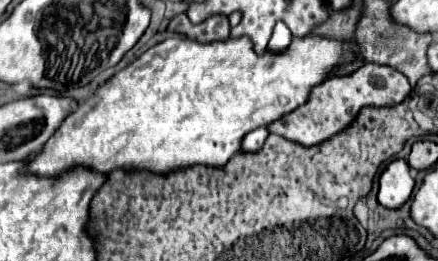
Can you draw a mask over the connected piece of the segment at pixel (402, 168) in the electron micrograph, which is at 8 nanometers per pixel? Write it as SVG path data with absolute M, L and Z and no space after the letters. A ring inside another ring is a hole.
M395 159L379 177L379 203L387 209L399 209L413 191L413 177L405 159Z

